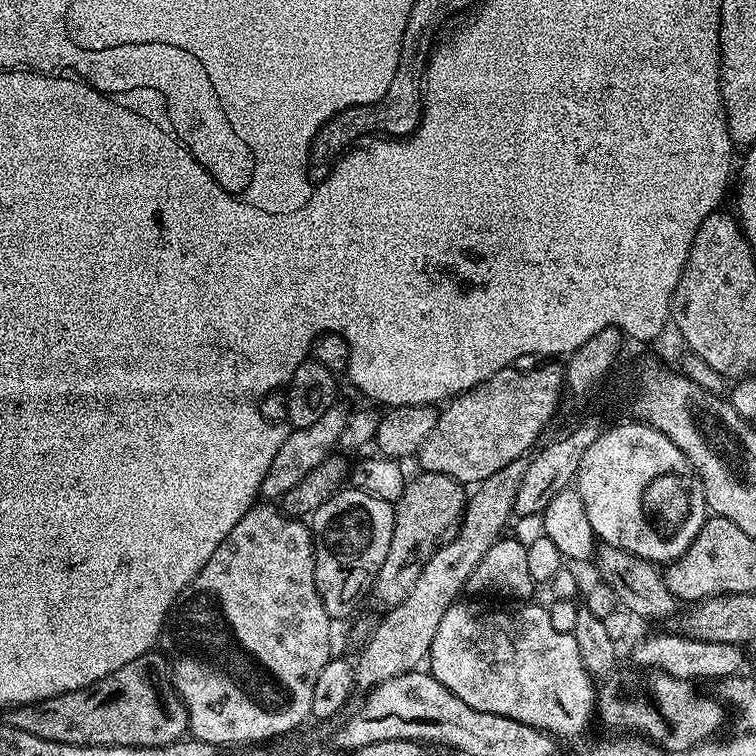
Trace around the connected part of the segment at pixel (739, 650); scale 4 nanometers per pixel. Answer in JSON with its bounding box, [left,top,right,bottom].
[632,634,745,682]

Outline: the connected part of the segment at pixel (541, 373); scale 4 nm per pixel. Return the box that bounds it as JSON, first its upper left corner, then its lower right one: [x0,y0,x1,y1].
[418,362,566,486]

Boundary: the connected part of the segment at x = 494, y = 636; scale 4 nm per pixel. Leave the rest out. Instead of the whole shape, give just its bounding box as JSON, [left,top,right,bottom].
[426,602,597,742]

